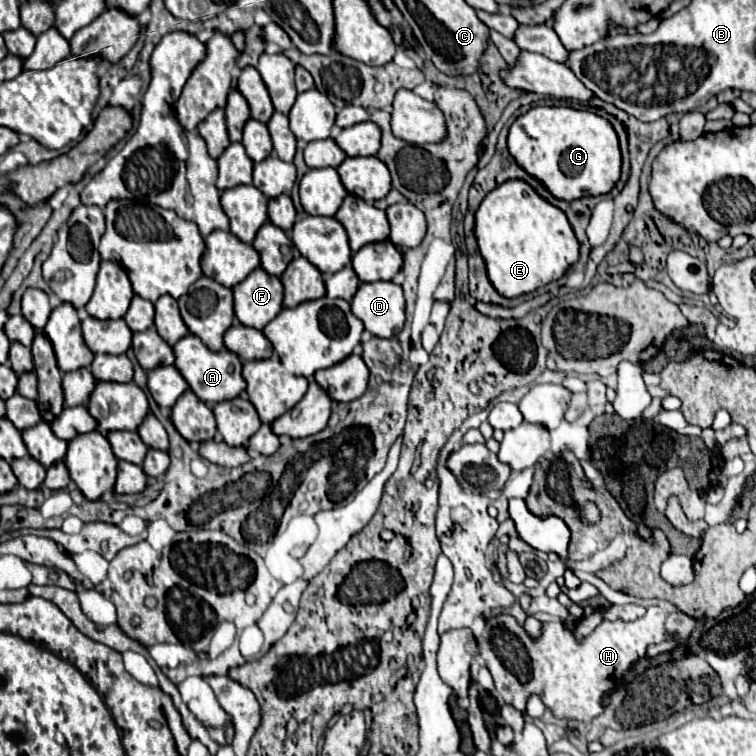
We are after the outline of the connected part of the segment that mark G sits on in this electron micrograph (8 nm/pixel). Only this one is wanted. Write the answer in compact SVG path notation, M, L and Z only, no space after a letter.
M536 106L510 126L508 150L518 166L540 180L558 200L572 202L582 196L602 196L620 180L622 156L618 136L606 118L588 110Z

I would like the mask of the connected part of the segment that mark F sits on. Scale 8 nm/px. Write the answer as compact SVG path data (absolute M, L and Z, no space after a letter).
M256 268L244 282L234 288L234 314L240 324L264 330L264 326L282 310L284 288L278 276Z

